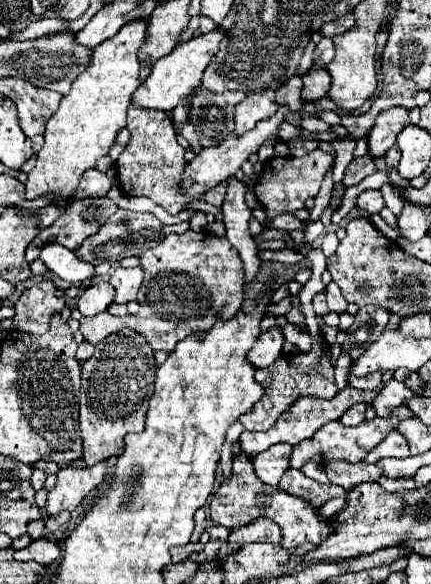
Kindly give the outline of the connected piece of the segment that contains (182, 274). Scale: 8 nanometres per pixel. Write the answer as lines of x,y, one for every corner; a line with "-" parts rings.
186,231
184,235
168,235
156,247
140,255
140,267
144,271
144,283
138,293
140,313
130,317
114,317
100,313
80,319
80,331
84,341
96,345
108,335
130,327
144,335
146,343
154,351
172,353
176,343
188,335
204,333
216,323
216,319
232,319
244,303
244,269
238,251
226,237
210,233

